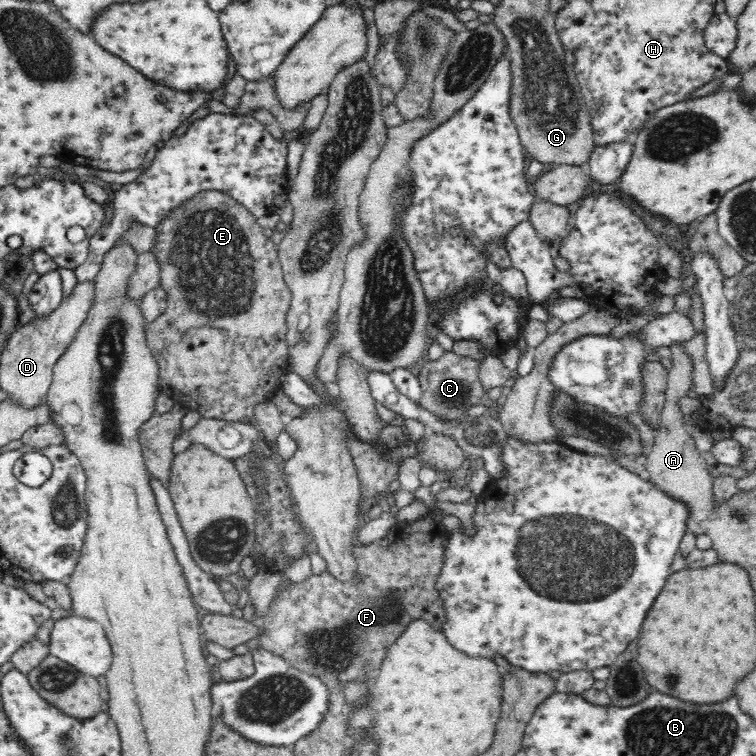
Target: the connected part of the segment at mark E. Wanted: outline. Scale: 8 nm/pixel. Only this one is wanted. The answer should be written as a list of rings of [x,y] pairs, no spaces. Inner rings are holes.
[[[214,189],[214,190],[201,190],[198,191],[195,195],[192,195],[190,198],[179,202],[176,207],[174,207],[165,217],[162,217],[159,220],[159,223],[156,224],[154,227],[154,232],[156,232],[156,236],[154,236],[154,246],[151,248],[151,254],[153,258],[156,259],[156,263],[158,263],[159,267],[159,287],[165,292],[165,301],[167,304],[166,310],[151,322],[145,328],[145,341],[147,347],[149,348],[151,357],[154,359],[154,362],[157,364],[157,382],[159,391],[163,392],[164,394],[168,395],[171,399],[173,399],[176,403],[182,404],[184,407],[187,407],[188,410],[194,411],[199,414],[201,417],[206,418],[217,418],[217,419],[226,419],[226,420],[235,420],[235,421],[242,421],[242,422],[250,422],[255,418],[255,406],[264,402],[266,400],[270,400],[273,394],[279,389],[280,381],[279,376],[288,371],[288,353],[287,353],[287,344],[286,344],[286,317],[285,314],[289,310],[289,302],[292,298],[291,293],[289,292],[289,288],[285,283],[283,275],[280,273],[279,261],[278,261],[278,254],[277,254],[277,245],[272,242],[270,237],[264,234],[263,228],[258,222],[256,222],[256,217],[252,214],[250,209],[244,207],[242,203],[238,202],[228,191],[222,189]],[[194,312],[204,312],[204,314],[208,314],[210,318],[215,318],[214,320],[210,320],[210,322],[206,322],[206,318],[204,316],[198,316],[198,314],[194,314]]]

